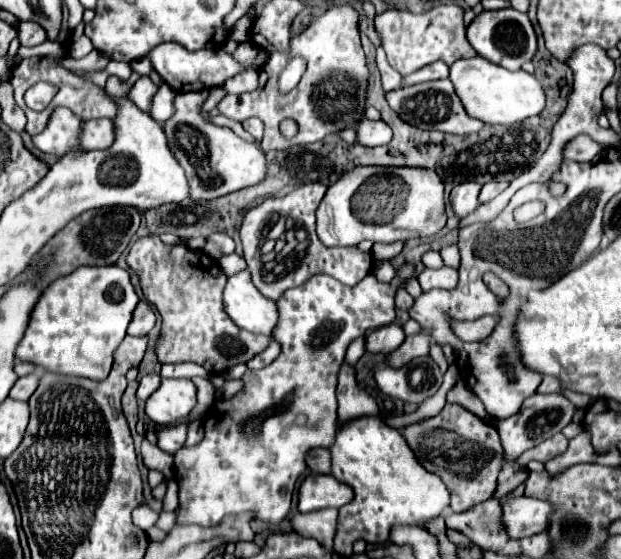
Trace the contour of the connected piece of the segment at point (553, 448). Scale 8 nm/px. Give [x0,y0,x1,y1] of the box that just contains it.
[519,434,569,464]

